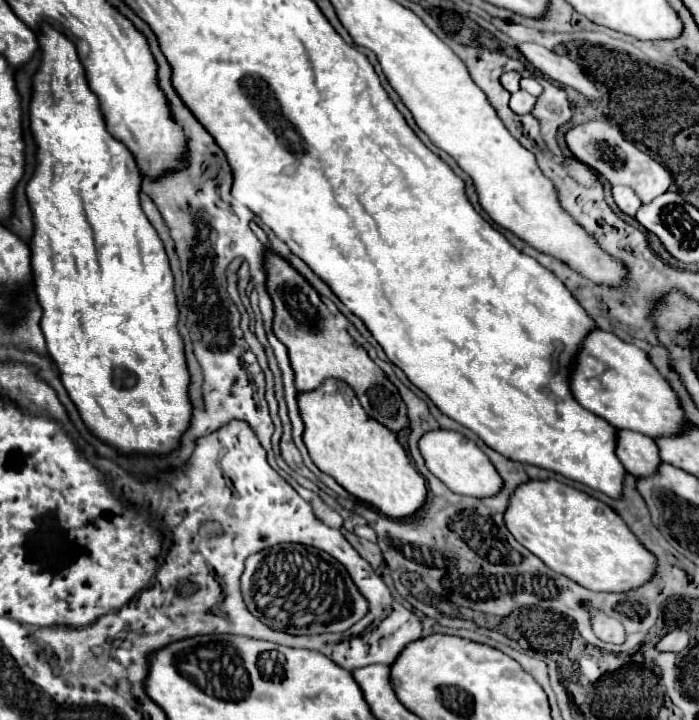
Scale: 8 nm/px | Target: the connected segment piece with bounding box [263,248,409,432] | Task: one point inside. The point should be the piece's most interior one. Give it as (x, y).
(318, 347)

